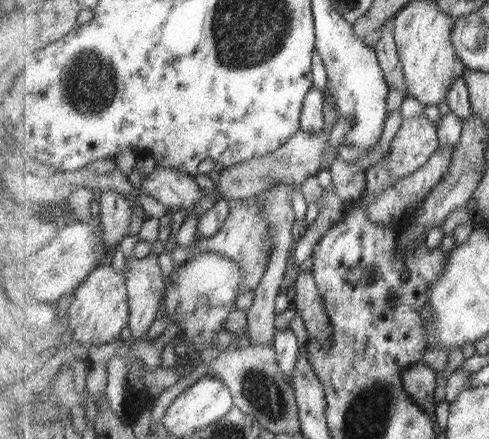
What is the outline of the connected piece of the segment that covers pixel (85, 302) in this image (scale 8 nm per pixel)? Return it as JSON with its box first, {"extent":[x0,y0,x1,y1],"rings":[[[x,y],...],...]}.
{"extent":[66,265,129,347],"rings":[[[111,265],[98,266],[86,281],[78,286],[66,311],[70,315],[72,338],[86,347],[120,341],[122,329],[129,325],[129,295],[127,277],[116,273]]]}

